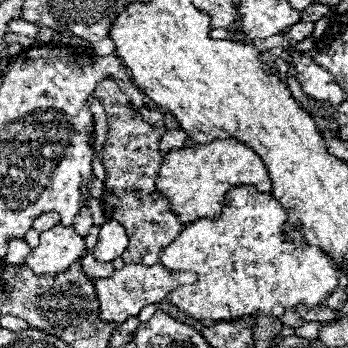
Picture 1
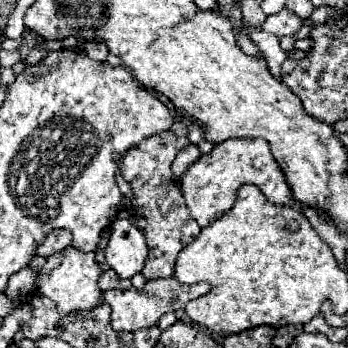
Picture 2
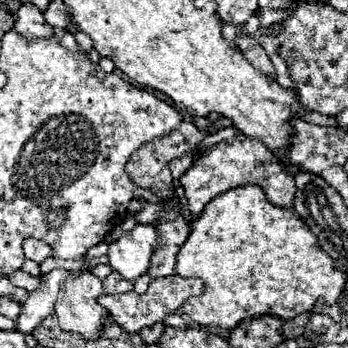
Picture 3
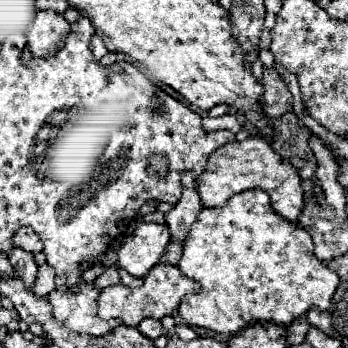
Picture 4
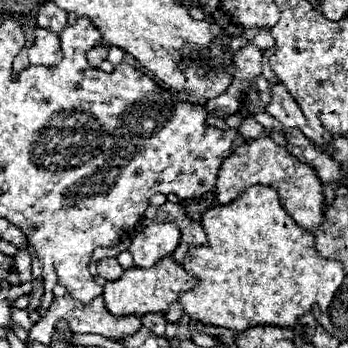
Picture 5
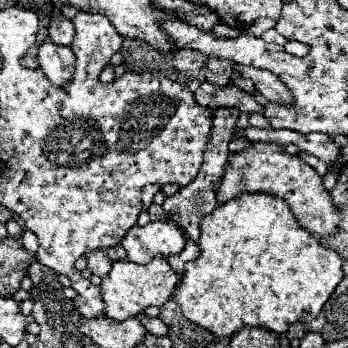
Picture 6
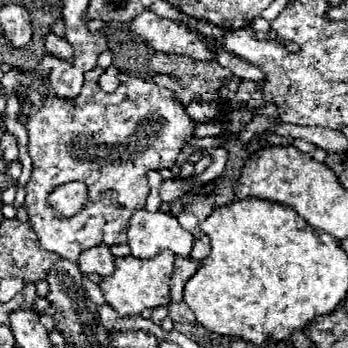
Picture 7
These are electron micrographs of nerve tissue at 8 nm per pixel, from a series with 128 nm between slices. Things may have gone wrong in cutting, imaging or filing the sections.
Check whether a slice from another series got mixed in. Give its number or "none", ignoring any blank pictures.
none

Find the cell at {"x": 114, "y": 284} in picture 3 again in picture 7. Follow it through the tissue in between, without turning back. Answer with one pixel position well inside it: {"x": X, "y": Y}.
{"x": 99, "y": 260}

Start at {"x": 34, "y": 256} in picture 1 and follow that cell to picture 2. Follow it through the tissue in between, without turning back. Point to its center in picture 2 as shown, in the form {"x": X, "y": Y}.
{"x": 74, "y": 286}

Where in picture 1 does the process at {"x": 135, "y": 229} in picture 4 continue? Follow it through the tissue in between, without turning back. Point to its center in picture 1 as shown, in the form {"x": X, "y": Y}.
{"x": 113, "y": 239}

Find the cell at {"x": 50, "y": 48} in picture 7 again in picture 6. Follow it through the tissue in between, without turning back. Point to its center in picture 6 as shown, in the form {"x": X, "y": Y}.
{"x": 61, "y": 32}

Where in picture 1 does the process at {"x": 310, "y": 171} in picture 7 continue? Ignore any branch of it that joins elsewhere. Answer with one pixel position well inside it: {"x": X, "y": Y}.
{"x": 194, "y": 179}

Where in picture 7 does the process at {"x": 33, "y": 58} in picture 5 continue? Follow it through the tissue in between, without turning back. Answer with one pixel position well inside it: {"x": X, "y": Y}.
{"x": 68, "y": 79}

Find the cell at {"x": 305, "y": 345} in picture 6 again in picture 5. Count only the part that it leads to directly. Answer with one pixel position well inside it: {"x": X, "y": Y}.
{"x": 324, "y": 343}

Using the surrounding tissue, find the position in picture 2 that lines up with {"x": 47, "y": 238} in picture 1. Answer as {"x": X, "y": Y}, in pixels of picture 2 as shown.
{"x": 64, "y": 253}

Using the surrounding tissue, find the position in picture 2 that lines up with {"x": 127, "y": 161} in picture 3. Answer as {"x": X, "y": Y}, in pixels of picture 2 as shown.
{"x": 132, "y": 160}

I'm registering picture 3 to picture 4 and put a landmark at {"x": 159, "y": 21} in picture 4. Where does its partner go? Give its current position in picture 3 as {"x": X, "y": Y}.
{"x": 148, "y": 21}

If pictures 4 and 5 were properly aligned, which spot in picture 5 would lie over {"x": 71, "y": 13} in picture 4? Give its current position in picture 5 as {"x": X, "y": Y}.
{"x": 66, "y": 16}

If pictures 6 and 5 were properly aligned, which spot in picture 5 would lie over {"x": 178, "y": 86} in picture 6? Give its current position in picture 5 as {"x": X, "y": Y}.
{"x": 173, "y": 89}

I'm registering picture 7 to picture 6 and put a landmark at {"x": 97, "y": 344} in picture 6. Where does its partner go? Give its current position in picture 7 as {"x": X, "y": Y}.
{"x": 104, "y": 345}

